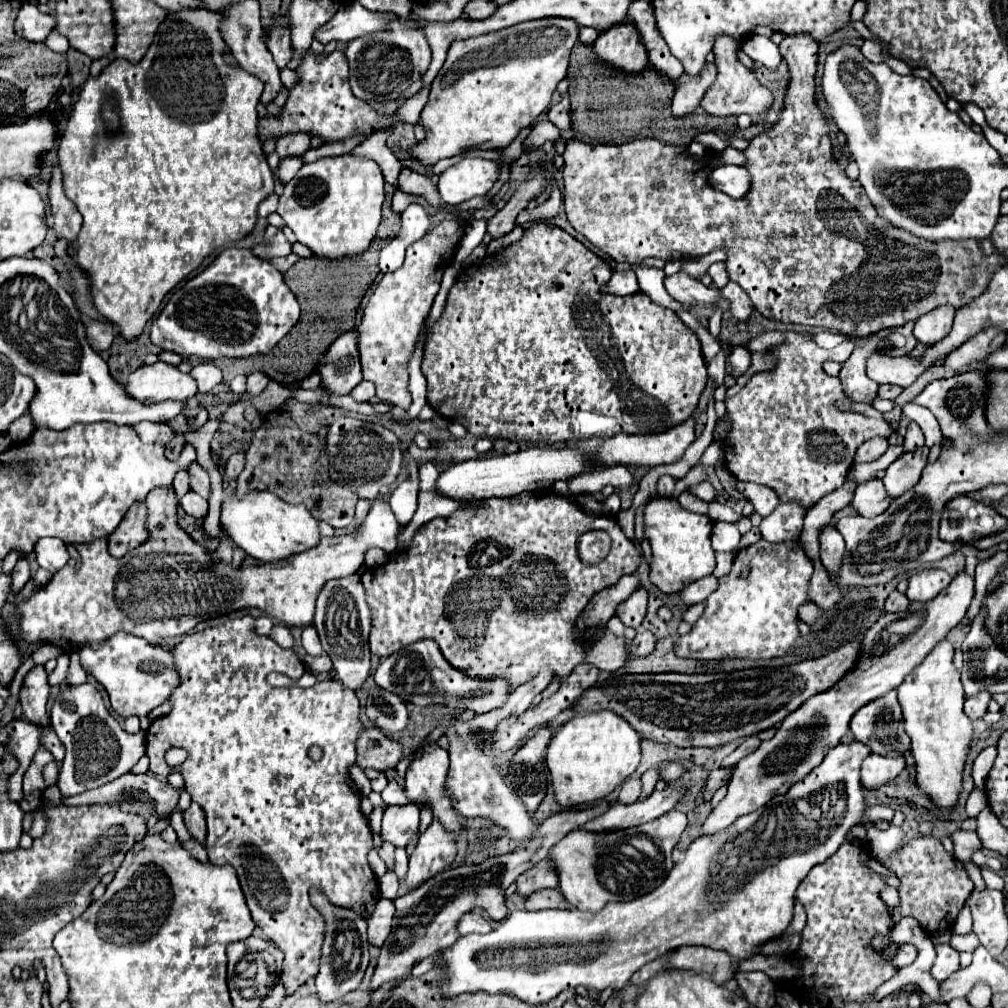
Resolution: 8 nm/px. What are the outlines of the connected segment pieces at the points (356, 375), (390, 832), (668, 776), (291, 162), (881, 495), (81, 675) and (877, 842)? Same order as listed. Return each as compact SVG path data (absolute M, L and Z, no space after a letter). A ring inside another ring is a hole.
M355 331L341 335L329 345L317 373L321 375L321 387L327 389L329 395L349 395L353 387L363 381Z
M387 805L381 823L381 839L395 847L405 847L419 829L419 811L417 805Z
M667 763L667 765L661 767L661 779L667 781L667 783L671 783L671 781L679 779L679 777L683 775L683 771L685 771L685 769L683 769L679 763Z
M291 157L291 159L281 159L279 161L279 167L277 167L277 177L279 177L279 181L283 183L283 185L287 185L293 177L295 177L295 173L303 167L303 157Z
M871 479L869 483L861 483L855 491L855 497L851 505L859 511L863 517L875 517L881 515L893 499L887 495L885 485L879 479Z
M73 651L69 653L69 671L67 671L67 677L65 677L65 685L81 685L87 681L87 673L85 669L81 667L81 661L79 661L79 653Z
M891 825L887 831L869 827L867 837L871 843L871 857L875 857L877 861L885 861L891 853L895 853L905 843L905 835L901 827L895 827L895 825Z

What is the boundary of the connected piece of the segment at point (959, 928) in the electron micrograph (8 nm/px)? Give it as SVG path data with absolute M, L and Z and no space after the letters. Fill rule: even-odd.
M967 905L961 909L961 913L953 925L953 931L955 933L969 933L971 931L971 911Z

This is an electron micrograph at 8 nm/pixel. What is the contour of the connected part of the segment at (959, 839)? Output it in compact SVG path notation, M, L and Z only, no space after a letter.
M955 831L951 835L951 841L953 841L953 851L955 851L955 857L961 861L961 863L967 863L971 861L971 855L979 849L983 849L983 843L979 839L979 835L975 831Z

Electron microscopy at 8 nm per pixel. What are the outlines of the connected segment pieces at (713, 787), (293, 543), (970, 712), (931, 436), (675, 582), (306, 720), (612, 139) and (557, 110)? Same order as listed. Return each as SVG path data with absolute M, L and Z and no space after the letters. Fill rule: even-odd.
M723 767L721 769L715 769L709 773L709 781L707 781L707 787L705 787L705 801L709 803L713 793L721 787L721 785L727 785L729 783L729 771L725 771Z
M255 491L241 501L237 501L235 493L229 495L221 505L221 527L241 549L263 563L287 559L321 541L319 523L303 505L289 505L269 491Z
M979 691L977 695L973 697L967 697L965 699L965 713L969 719L981 719L987 711L987 705L991 701L991 693L987 691Z
M913 402L902 407L902 415L911 421L917 422L925 436L925 445L931 448L934 445L941 445L944 440L939 423L935 416L927 409Z
M655 497L645 509L645 535L651 541L653 559L651 559L651 583L665 595L679 593L689 583L711 575L715 569L715 551L711 547L711 529L713 523L705 515L695 515L685 511L677 499Z
M245 615L245 617L237 617L231 619L223 625L205 629L201 633L193 633L193 635L185 635L185 639L173 647L173 657L175 657L175 665L179 669L181 675L181 685L171 693L171 701L173 701L173 709L169 715L155 719L147 733L147 757L149 757L149 771L161 777L167 777L171 771L179 771L185 779L185 787L191 793L193 801L197 801L205 815L207 815L207 839L205 839L205 847L209 853L209 861L213 865L223 865L229 863L235 867L239 881L241 881L241 889L245 893L247 905L251 909L253 921L255 925L275 943L281 947L281 951L285 953L285 961L283 961L283 971L281 971L281 983L285 985L285 993L293 995L303 983L307 983L307 979L317 975L317 967L319 967L319 959L321 959L321 943L325 939L325 919L321 917L321 913L309 903L309 889L315 885L319 887L333 905L337 907L345 907L345 909L353 909L357 911L365 921L369 919L369 915L373 915L373 905L377 905L379 899L379 885L377 879L367 863L367 853L373 849L373 835L367 823L367 817L361 813L361 799L359 799L359 791L351 781L349 775L349 767L355 765L355 739L359 735L359 731L363 731L363 725L359 721L359 701L357 695L353 691L349 691L347 687L341 687L341 683L337 683L337 679L327 679L327 681L319 681L311 687L311 689L301 689L297 685L293 687L271 687L267 683L267 673L277 671L283 673L287 677L291 677L293 681L301 679L301 675L305 673L305 667L301 663L301 659L297 657L297 653L293 649L281 649L273 639L269 637L257 637L253 633L253 617ZM311 745L319 745L323 747L323 757L319 761L311 761L307 757L307 751ZM171 747L183 747L189 751L187 761L181 767L169 767L165 761L165 753Z
M577 41L571 51L569 63L569 95L571 95L571 119L573 137L583 143L607 143L621 145L639 137L655 137L669 145L689 145L695 133L721 131L733 133L737 129L735 117L711 117L701 107L685 117L675 119L671 115L671 101L675 95L673 81L657 69L645 69L645 73L623 73L599 59L593 45Z
M561 99L557 105L553 105L547 113L549 121L555 123L561 131L569 131L571 121L569 121L569 99Z

